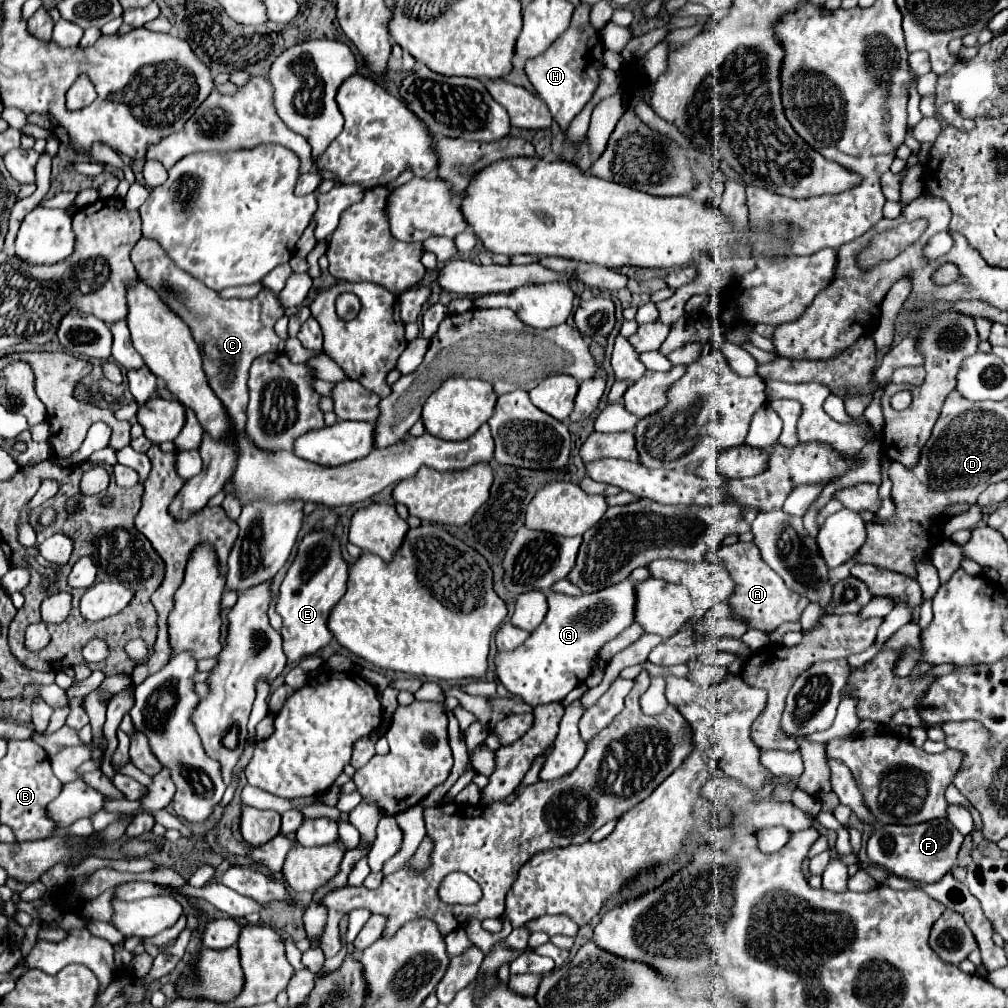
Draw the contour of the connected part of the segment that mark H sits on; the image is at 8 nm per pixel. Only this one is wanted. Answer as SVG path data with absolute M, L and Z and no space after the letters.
M580 3L572 13L570 27L554 41L550 49L526 61L526 75L536 95L546 101L554 121L562 131L568 129L570 121L584 109L600 85L600 69L604 67L604 47L598 31L590 25L590 5Z

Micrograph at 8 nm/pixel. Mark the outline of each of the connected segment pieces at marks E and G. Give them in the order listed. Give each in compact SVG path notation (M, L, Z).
M310 531L298 545L298 553L294 563L290 565L282 587L280 587L280 601L278 613L284 617L282 639L284 639L284 653L287 665L296 663L300 657L314 655L322 647L332 641L332 633L328 629L328 617L332 607L342 599L346 593L348 581L348 567L342 559L340 541L328 531Z
M632 579L578 597L568 597L552 589L544 591L548 599L546 621L530 633L524 645L510 653L498 653L494 659L502 685L510 693L524 697L524 703L532 707L562 701L578 683L586 681L598 651L634 623L634 591Z

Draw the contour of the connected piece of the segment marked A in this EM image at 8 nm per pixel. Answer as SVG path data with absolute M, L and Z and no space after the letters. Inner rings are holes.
M734 543L734 545L720 545L714 549L714 553L708 555L712 563L722 565L724 569L734 575L736 591L734 599L730 599L730 605L734 605L734 611L748 621L748 627L760 629L764 633L772 633L782 623L788 621L800 621L800 615L808 607L808 599L786 589L784 581L764 563L758 547L754 543Z

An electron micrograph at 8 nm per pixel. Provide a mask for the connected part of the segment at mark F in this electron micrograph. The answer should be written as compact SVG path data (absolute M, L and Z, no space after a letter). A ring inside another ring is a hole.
M934 819L908 827L882 825L868 839L868 857L874 865L884 867L898 877L926 885L942 879L942 875L946 875L954 867L962 841L962 833L954 825L950 825L948 819Z

